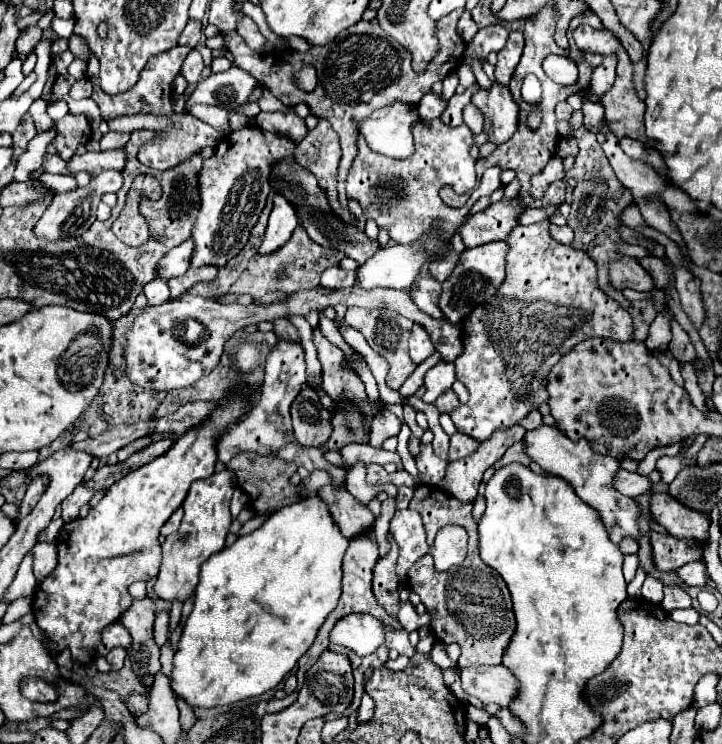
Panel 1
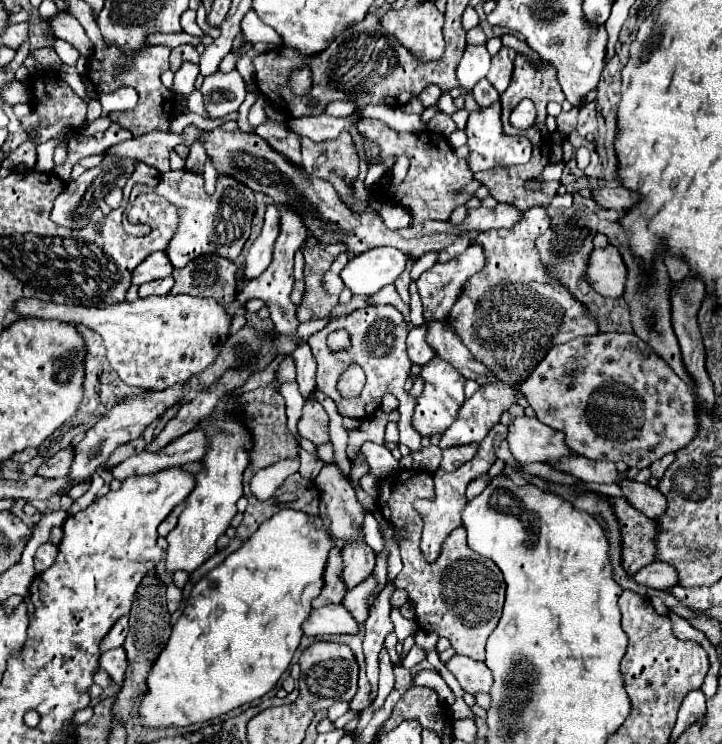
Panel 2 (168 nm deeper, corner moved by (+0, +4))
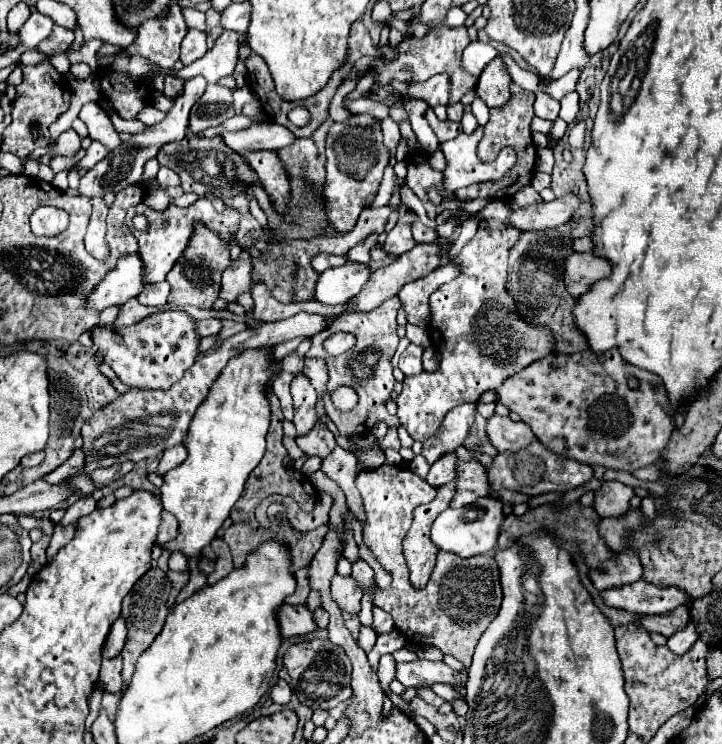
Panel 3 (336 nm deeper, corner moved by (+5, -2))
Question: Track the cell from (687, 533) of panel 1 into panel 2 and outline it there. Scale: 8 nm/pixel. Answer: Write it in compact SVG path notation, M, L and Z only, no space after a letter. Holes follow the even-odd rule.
M622 480L620 486L622 486L628 502L634 508L638 508L642 514L646 514L648 518L658 518L658 514L666 512L666 498L662 498L662 494L658 494L658 488L654 488L650 484L632 482L632 480Z

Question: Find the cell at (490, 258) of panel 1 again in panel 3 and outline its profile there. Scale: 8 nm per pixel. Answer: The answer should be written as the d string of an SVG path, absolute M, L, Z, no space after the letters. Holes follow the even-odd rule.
M449 262L447 266L435 268L425 278L419 278L419 280L413 280L413 282L405 284L405 288L401 288L401 292L397 296L399 296L401 304L403 304L407 322L409 324L415 324L419 328L427 328L429 318L431 318L431 312L429 312L429 296L441 284L453 280L457 274L459 274L459 268L453 262Z

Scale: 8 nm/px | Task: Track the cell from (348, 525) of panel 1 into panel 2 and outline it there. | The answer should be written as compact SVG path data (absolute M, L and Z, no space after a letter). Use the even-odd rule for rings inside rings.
M364 540L346 542L342 548L342 556L344 556L344 580L350 588L358 586L366 576L370 576L376 566L376 554Z

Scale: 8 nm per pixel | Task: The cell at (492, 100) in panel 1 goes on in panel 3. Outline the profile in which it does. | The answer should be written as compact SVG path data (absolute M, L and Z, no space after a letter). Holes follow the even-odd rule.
M477 128L473 134L459 134L457 138L443 142L439 148L447 160L443 170L447 192L455 192L457 188L471 186L477 182L499 180L505 172L509 172L515 164L515 152L511 148L503 148L497 160L485 164L477 158L477 144L483 136L483 128Z

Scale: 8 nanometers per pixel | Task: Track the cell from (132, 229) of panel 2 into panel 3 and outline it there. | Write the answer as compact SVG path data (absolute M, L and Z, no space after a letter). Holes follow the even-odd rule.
M199 198L195 204L191 204L189 208L177 208L177 206L169 206L165 212L157 212L157 210L151 210L147 208L145 204L137 204L133 208L129 208L126 213L126 224L133 224L133 216L135 214L143 214L147 220L149 220L149 226L147 230L135 230L135 226L131 226L133 230L133 236L137 238L139 242L139 256L141 256L141 262L145 264L145 282L147 284L153 284L153 282L161 282L165 280L167 272L173 268L173 264L177 262L177 258L181 256L181 252L187 248L187 242L189 242L189 236L193 234L193 222L205 222L207 228L215 230L227 246L231 246L231 234L237 232L237 226L239 226L239 212L233 210L233 208L225 208L225 212L215 212L213 210L213 204L207 200L207 198ZM163 222L167 222L167 228L163 228Z

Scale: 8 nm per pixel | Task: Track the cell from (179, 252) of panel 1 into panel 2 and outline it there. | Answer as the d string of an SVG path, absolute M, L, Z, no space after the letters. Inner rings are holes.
M154 252L150 254L132 274L132 284L140 286L144 282L150 280L158 280L158 278L166 278L170 276L174 270L170 258L166 258L166 252Z

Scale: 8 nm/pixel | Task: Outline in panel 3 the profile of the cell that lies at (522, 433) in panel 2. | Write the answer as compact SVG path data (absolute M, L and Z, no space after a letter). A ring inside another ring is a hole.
M493 414L487 420L485 430L487 430L489 442L499 452L505 452L505 450L517 452L535 438L531 428L525 422L513 422L509 416L497 416L497 414Z

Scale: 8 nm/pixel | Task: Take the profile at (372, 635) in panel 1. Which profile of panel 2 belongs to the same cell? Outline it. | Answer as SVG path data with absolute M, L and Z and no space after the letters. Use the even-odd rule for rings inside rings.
M328 604L312 610L302 626L306 636L332 636L332 634L358 634L360 624L354 614L342 604Z

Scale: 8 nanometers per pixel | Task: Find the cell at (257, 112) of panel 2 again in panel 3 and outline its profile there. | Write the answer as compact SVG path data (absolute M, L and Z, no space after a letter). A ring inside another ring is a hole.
M263 122L241 132L221 132L221 138L237 154L253 150L279 150L295 140L293 132L275 122Z

